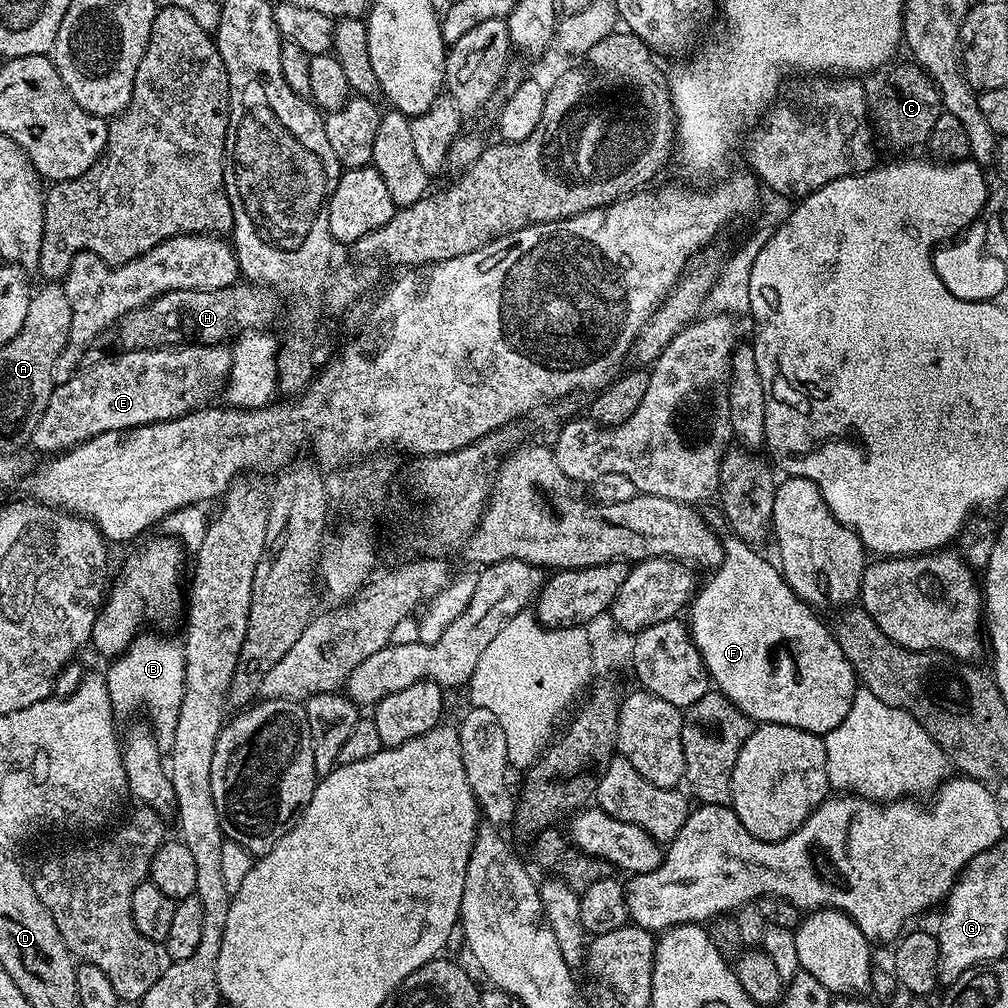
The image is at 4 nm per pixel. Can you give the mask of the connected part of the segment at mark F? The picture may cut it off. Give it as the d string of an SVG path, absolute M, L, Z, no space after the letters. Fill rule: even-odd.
M737 538L724 540L724 562L709 575L712 577L705 584L703 581L699 585L698 591L693 595L690 607L686 612L686 620L690 625L692 641L696 643L696 649L700 652L700 657L711 683L731 704L738 706L738 710L742 710L742 714L746 714L749 720L760 724L785 724L786 726L794 726L817 734L834 730L834 726L838 726L838 722L842 722L842 718L846 718L846 714L850 710L850 702L854 698L858 687L856 671L850 666L846 654L842 654L842 646L838 646L833 629L829 625L827 628L816 617L819 615L809 608L804 601L796 597L794 590L784 581L784 575L781 574L779 567L775 563L772 561L771 564L764 556L756 556L755 551L757 549L746 541Z

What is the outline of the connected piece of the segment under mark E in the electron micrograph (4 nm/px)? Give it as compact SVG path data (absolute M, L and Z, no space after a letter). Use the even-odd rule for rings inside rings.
M227 343L178 344L166 348L143 348L141 352L121 351L119 355L113 360L92 364L88 369L85 367L66 382L53 387L50 402L38 426L34 426L31 447L50 452L48 454L58 454L103 432L157 424L163 420L185 416L187 412L195 412L205 407L216 391L219 393L225 387L232 366L232 348Z

